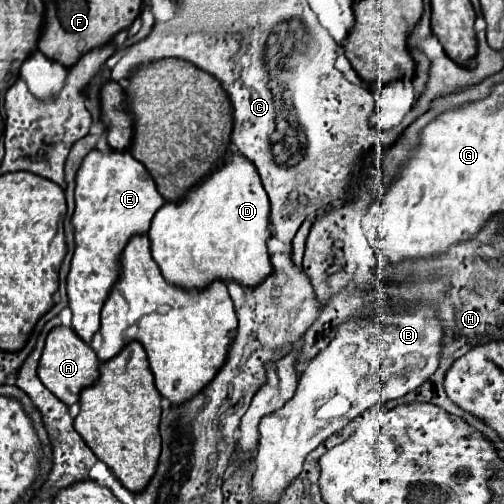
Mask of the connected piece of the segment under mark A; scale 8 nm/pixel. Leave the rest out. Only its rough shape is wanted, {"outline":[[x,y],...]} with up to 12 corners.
{"outline":[[72,328],[46,338],[38,376],[66,406],[98,380],[96,352]]}

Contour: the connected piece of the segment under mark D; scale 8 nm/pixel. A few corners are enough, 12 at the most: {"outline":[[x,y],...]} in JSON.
{"outline":[[236,152],[148,230],[176,288],[272,274],[270,202]]}

